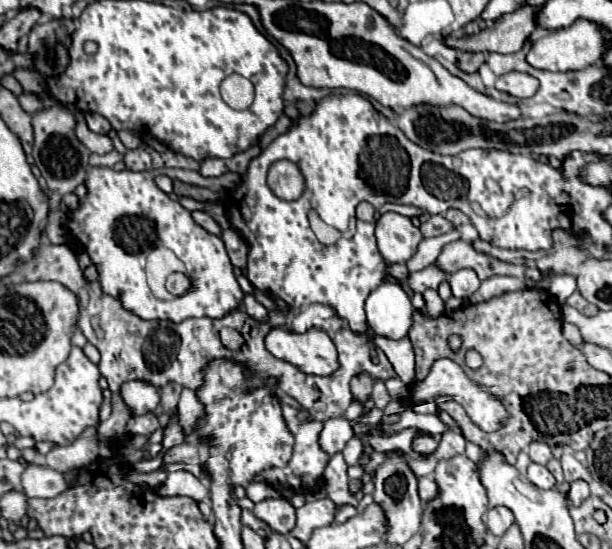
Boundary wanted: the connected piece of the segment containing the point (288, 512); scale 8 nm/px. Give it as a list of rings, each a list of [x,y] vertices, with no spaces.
[[[278,497],[278,499],[264,499],[264,501],[256,503],[254,515],[258,519],[266,521],[270,525],[270,529],[274,529],[278,533],[288,533],[294,527],[296,509],[292,507],[292,503],[288,499]]]

